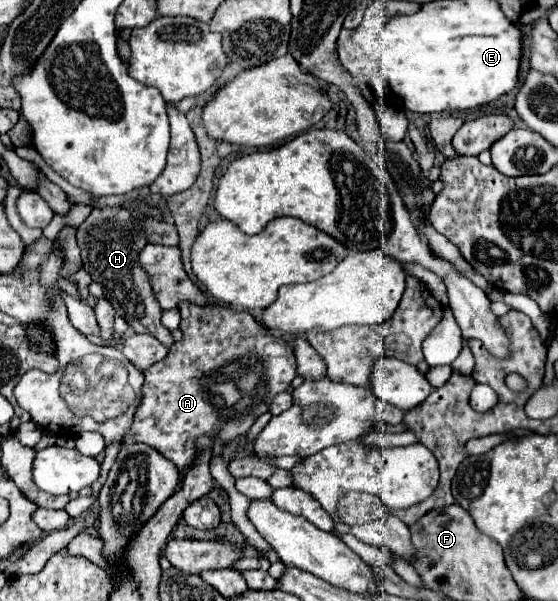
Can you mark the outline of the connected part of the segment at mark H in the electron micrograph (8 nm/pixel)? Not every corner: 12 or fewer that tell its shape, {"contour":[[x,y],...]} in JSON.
{"contour":[[94,208],[78,226],[84,270],[116,314],[166,348],[132,208]]}

